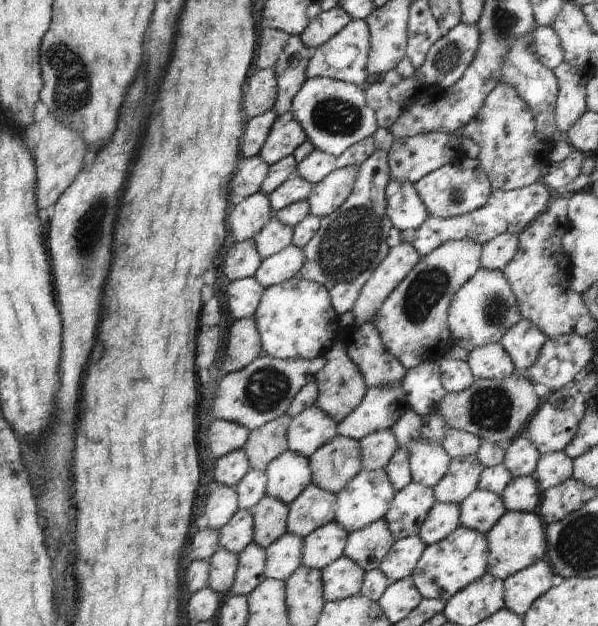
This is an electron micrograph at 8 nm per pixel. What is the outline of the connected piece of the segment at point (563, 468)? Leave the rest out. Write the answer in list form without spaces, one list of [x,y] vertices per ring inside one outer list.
[[[563,451],[542,455],[537,461],[533,477],[541,493],[573,475],[573,460]]]

